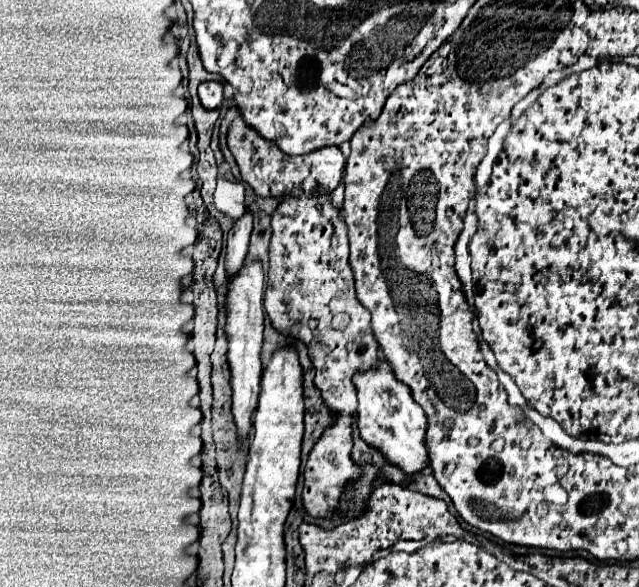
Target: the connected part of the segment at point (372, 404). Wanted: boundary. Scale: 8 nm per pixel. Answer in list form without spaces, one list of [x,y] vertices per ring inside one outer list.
[[[382,359],[378,367],[358,373],[354,377],[354,385],[358,389],[360,437],[378,453],[382,453],[388,463],[400,467],[408,477],[426,469],[430,465],[430,453],[426,447],[426,413],[418,403],[414,403],[410,389],[394,379],[390,365]]]

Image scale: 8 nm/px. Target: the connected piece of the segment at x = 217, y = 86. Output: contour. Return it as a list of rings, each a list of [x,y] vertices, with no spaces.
[[[218,81],[200,83],[200,87],[198,87],[198,99],[200,99],[202,107],[216,109],[224,101],[224,87],[222,87],[222,83],[218,83]]]

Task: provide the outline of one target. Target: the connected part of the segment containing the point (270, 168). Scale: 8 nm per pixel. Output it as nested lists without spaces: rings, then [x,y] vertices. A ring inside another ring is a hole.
[[[236,117],[230,123],[226,139],[228,149],[232,151],[236,165],[240,169],[242,181],[248,183],[260,197],[282,197],[284,193],[298,193],[302,191],[302,181],[306,177],[316,179],[320,183],[320,191],[334,191],[344,173],[346,157],[338,147],[322,147],[318,151],[312,151],[310,155],[298,155],[298,157],[282,155],[282,151],[278,151],[274,143],[266,143],[266,139],[262,139],[256,131],[250,131],[250,127],[246,127],[242,117]]]

